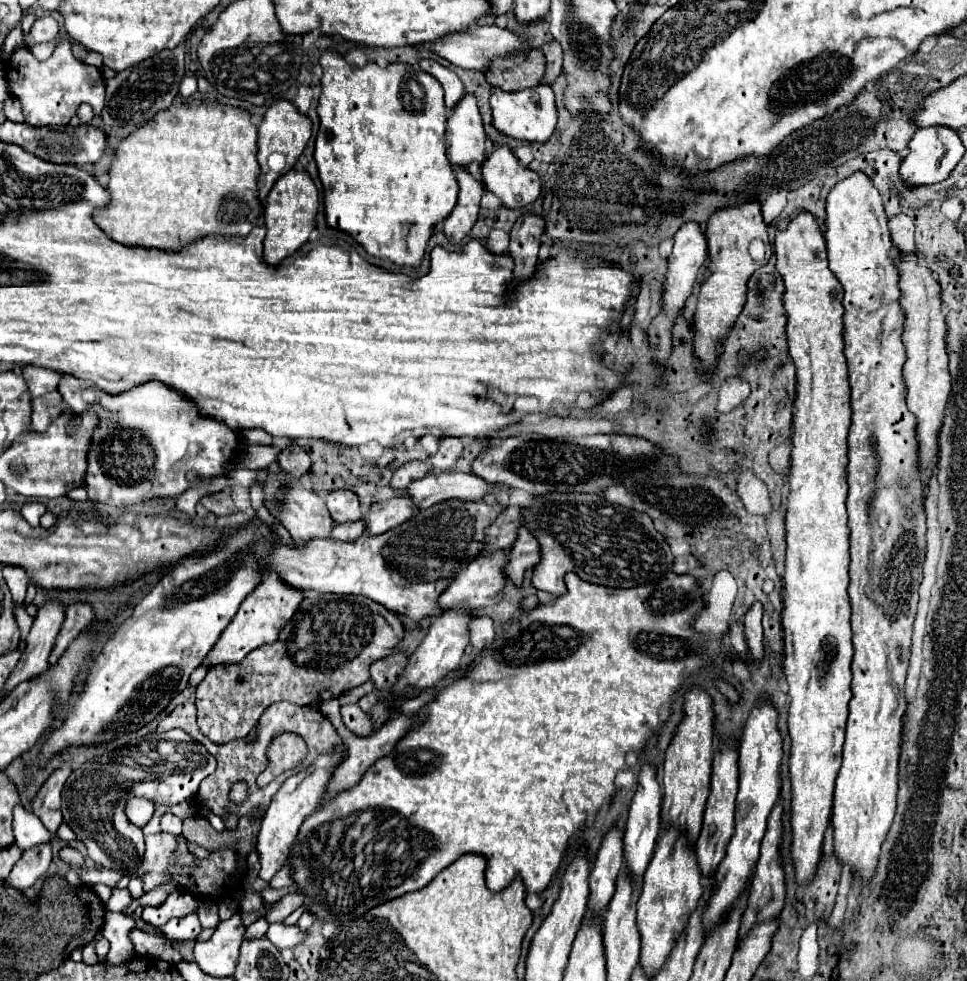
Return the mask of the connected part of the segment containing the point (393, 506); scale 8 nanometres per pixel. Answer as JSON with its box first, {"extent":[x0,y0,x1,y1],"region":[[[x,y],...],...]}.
{"extent":[363,497,417,535],"region":[[[393,497],[387,501],[373,503],[363,517],[365,531],[369,535],[381,535],[391,527],[401,525],[405,519],[411,519],[415,513],[417,513],[415,505],[405,497]]]}

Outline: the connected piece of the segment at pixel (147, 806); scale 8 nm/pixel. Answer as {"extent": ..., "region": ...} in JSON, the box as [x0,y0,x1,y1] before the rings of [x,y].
{"extent":[125,797,155,827],"region":[[[129,797],[125,801],[125,815],[137,827],[145,827],[147,821],[153,817],[153,813],[155,813],[155,803],[145,797]]]}

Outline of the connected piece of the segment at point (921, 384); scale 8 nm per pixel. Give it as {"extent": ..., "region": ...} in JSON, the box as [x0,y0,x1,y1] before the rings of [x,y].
{"extent":[899,255,951,481],"region":[[[901,255],[899,267],[899,287],[901,287],[901,307],[905,311],[905,331],[903,343],[907,347],[907,363],[903,367],[903,377],[907,383],[907,407],[917,417],[917,441],[919,441],[919,465],[923,481],[931,479],[929,461],[937,451],[937,435],[943,423],[945,403],[951,391],[951,377],[947,369],[947,351],[945,351],[945,317],[941,313],[939,283],[927,267],[919,267],[917,255]]]}

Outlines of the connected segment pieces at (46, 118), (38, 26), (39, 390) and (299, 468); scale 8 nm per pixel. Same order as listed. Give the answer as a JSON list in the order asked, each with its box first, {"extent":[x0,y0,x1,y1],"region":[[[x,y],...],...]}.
[{"extent":[5,41,105,125],"region":[[[59,41],[53,55],[47,61],[39,61],[27,47],[19,47],[5,61],[5,77],[9,95],[21,101],[25,121],[29,125],[69,125],[81,103],[89,103],[95,115],[101,113],[105,103],[105,81],[97,67],[85,65],[71,55],[69,41]]]},{"extent":[23,15,59,47],"region":[[[45,15],[45,17],[39,17],[33,23],[33,27],[31,27],[31,31],[27,35],[23,35],[23,43],[27,47],[33,47],[33,45],[39,45],[43,41],[55,41],[57,33],[59,33],[57,21],[51,15]]]},{"extent":[23,365,61,397],"region":[[[25,365],[23,379],[27,381],[31,397],[41,397],[41,395],[57,389],[61,373],[55,373],[55,371],[49,371],[45,367],[37,367],[37,365]]]},{"extent":[277,445,311,479],"region":[[[289,445],[287,449],[283,449],[279,453],[279,459],[277,461],[279,461],[279,467],[285,473],[289,473],[289,475],[293,475],[297,479],[301,475],[305,475],[305,473],[311,471],[311,459],[309,459],[307,451],[303,447],[299,447],[299,445]]]}]

